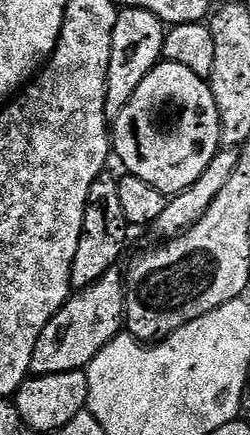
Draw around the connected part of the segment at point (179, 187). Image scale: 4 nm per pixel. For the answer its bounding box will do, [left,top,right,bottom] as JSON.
[112,61,222,197]

